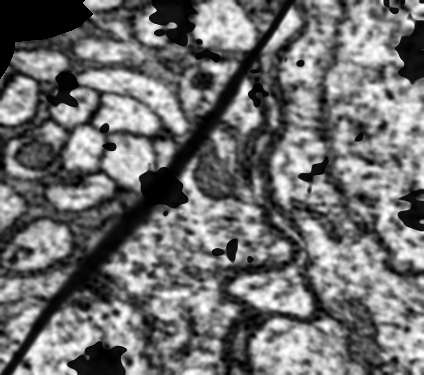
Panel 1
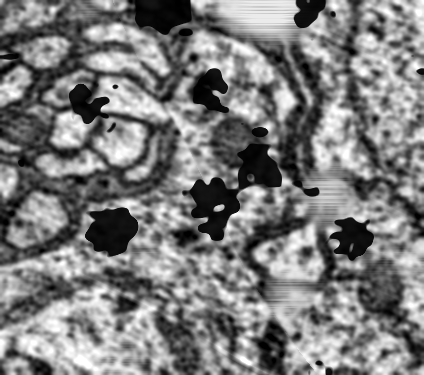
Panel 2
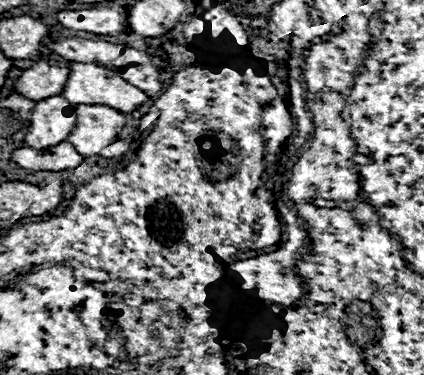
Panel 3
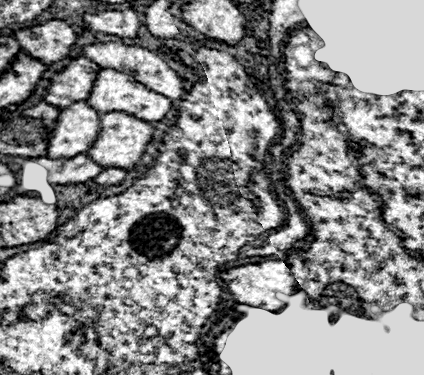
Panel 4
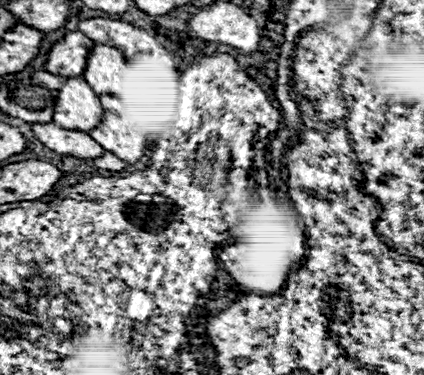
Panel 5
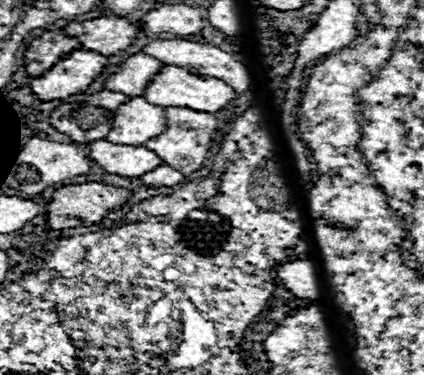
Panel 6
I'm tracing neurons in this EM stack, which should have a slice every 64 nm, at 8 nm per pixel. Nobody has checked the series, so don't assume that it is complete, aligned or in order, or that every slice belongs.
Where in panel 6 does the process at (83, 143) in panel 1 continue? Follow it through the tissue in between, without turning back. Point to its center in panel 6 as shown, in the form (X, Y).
(137, 124)

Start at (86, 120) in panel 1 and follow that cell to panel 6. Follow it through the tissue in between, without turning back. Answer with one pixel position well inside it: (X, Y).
(139, 71)

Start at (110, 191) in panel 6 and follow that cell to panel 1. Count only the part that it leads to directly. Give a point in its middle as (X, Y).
(45, 243)

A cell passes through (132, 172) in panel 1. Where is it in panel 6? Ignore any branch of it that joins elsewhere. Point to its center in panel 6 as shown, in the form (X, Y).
(186, 144)

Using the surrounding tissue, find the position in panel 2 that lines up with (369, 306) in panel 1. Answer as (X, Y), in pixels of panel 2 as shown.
(395, 270)

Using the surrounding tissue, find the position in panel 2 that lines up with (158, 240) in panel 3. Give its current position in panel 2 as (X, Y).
(179, 254)

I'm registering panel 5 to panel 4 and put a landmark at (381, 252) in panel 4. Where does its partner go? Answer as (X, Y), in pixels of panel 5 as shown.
(368, 259)

